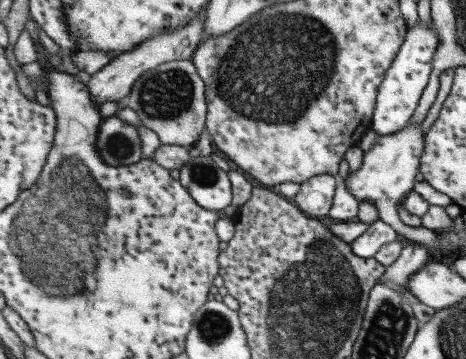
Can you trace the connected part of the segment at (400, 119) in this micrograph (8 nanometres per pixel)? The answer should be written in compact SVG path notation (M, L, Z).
M417 18L414 26L406 31L406 40L402 41L400 50L393 59L392 66L386 73L386 80L382 83L378 93L378 104L374 111L371 130L376 130L381 136L402 131L410 116L416 108L416 104L426 86L430 73L431 57L438 45L438 34L434 32L432 22L429 25L420 23Z

